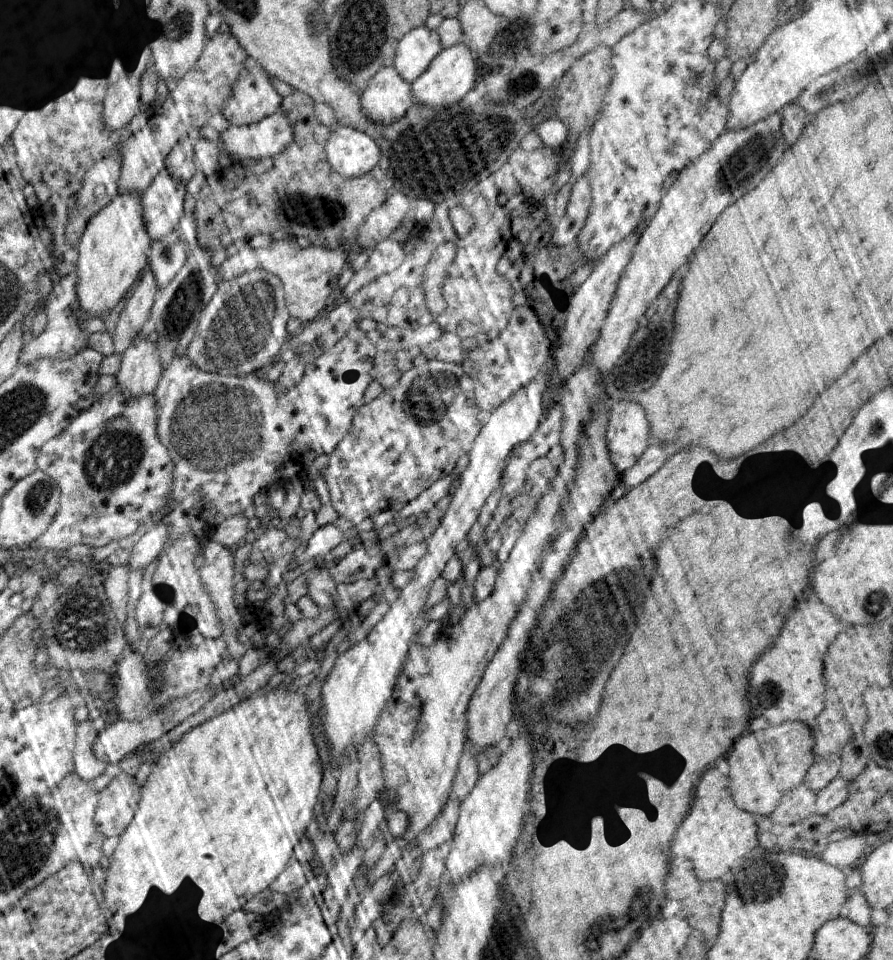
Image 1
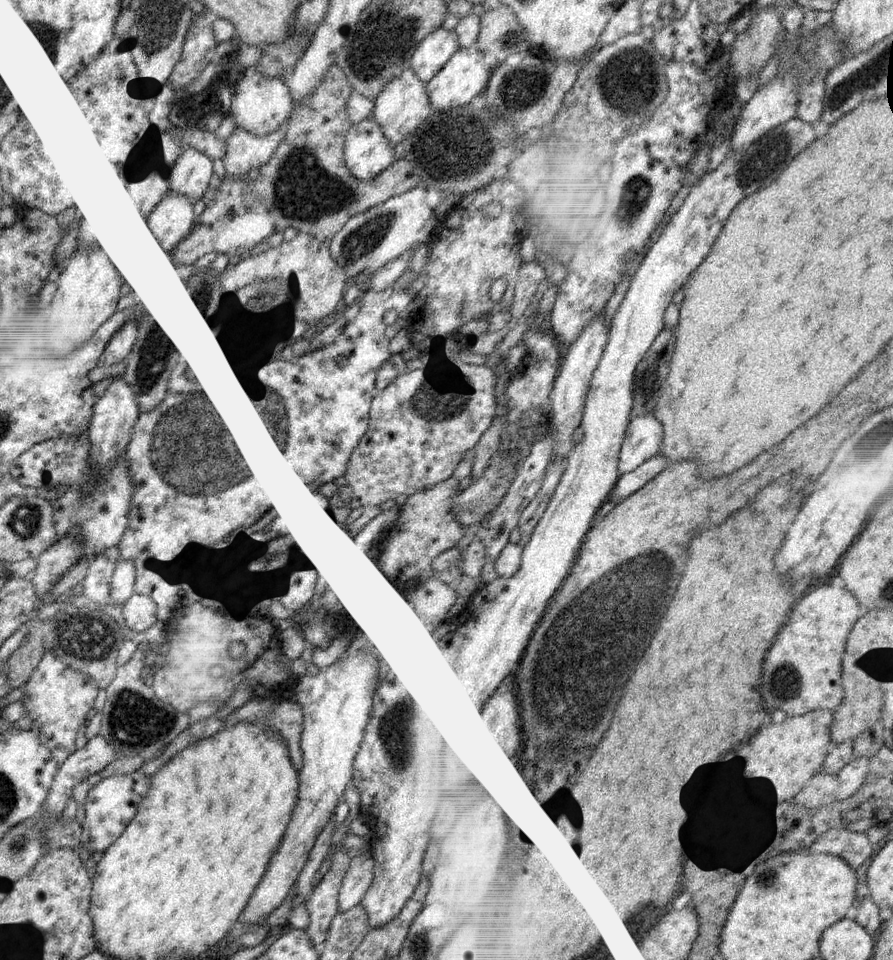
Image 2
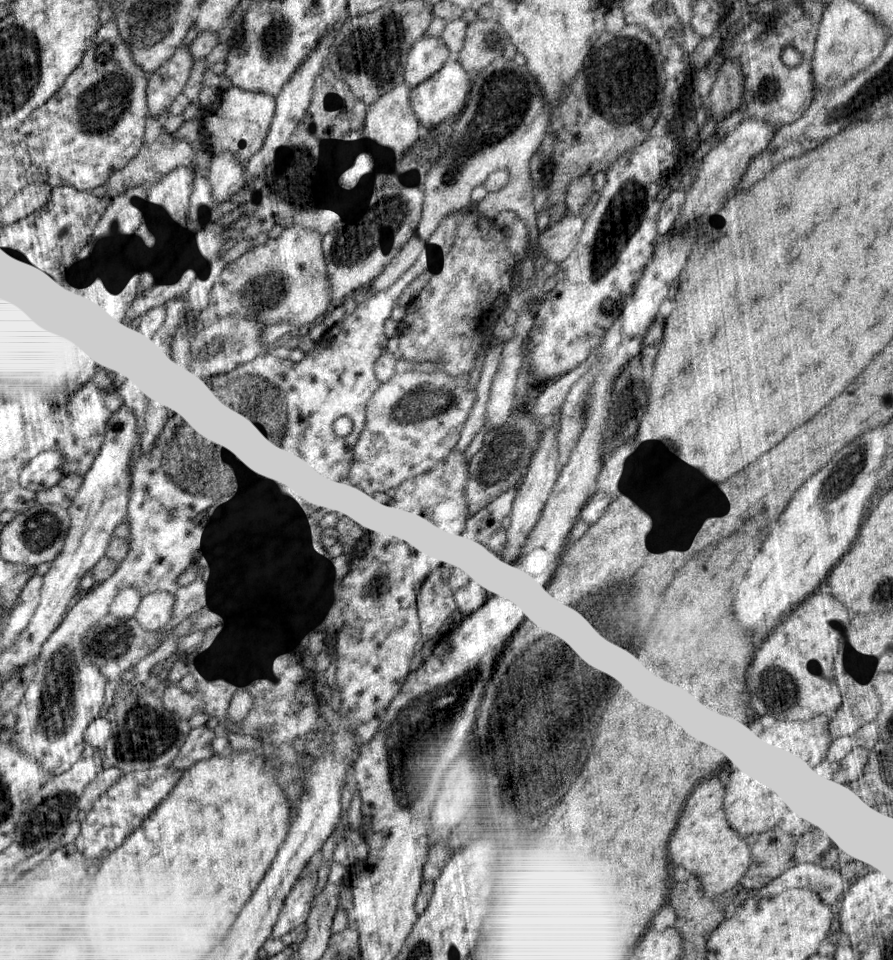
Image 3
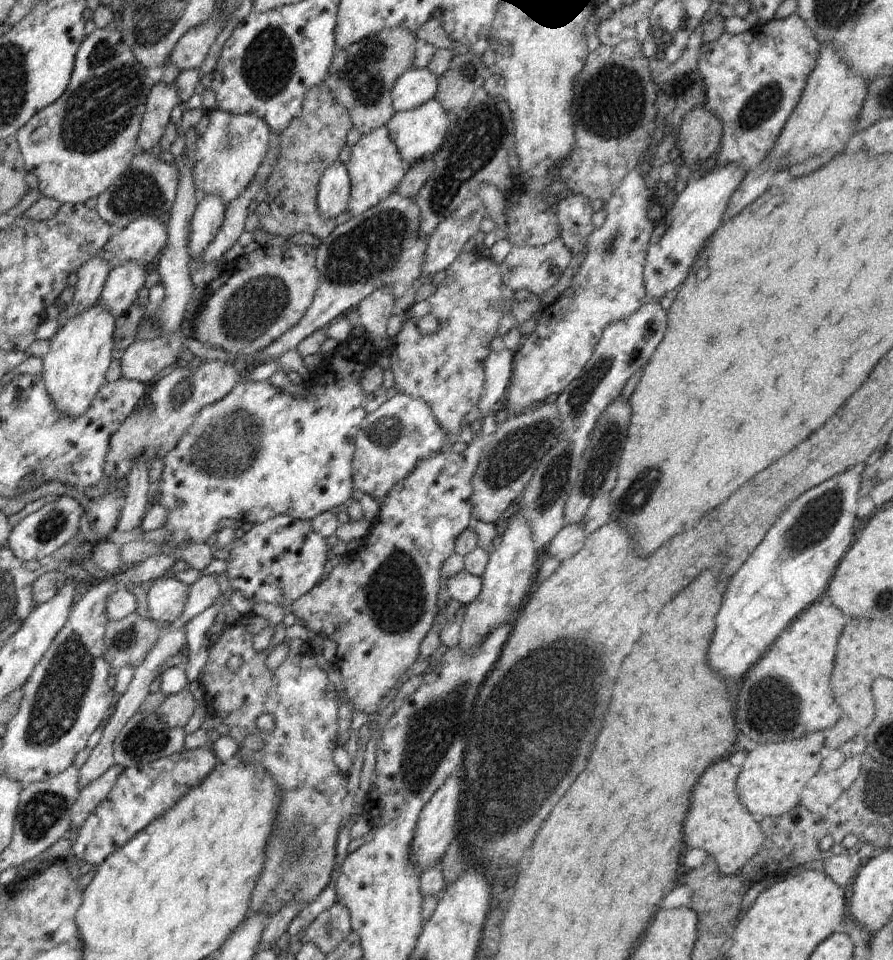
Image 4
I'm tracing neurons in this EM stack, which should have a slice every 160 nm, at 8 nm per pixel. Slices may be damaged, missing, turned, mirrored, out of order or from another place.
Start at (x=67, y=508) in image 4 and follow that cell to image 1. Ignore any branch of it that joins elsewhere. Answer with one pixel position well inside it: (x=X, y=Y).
(x=27, y=509)

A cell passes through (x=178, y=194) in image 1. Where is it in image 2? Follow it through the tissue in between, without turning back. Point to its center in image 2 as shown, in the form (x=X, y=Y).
(x=175, y=218)

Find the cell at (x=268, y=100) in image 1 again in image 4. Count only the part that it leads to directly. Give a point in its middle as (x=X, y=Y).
(x=230, y=147)

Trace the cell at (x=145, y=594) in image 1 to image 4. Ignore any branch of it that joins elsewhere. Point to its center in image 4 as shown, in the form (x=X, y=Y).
(x=167, y=599)

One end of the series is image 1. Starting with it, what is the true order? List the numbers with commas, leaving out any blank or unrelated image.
1, 2, 3, 4

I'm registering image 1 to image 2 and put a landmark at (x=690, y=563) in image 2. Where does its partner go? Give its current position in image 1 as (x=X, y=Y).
(x=669, y=577)

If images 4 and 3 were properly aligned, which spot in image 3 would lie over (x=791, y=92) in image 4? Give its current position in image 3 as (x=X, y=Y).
(x=799, y=79)

